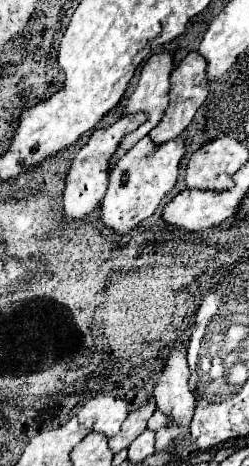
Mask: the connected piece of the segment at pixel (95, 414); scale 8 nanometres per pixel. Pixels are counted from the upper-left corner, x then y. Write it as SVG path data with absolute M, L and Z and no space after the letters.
M99 393L85 403L85 407L77 413L77 417L81 419L81 423L85 419L97 419L93 425L93 431L113 437L117 435L121 423L129 415L127 405L129 403L123 397L117 397L111 393Z

